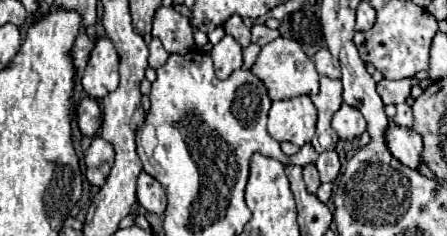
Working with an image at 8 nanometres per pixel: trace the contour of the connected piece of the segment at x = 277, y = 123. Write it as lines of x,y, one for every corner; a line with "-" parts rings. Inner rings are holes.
307,95
291,101
275,101
269,111
269,135
273,139
289,141
297,147
309,143
315,135
317,109

